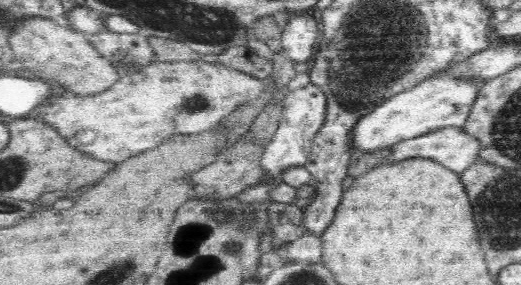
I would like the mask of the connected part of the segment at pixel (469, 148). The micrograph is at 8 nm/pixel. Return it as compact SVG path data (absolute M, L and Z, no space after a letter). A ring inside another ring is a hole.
M443 127L412 139L394 143L394 145L384 147L383 149L390 150L390 155L386 157L384 164L410 158L428 158L433 159L444 167L460 174L462 171L466 171L468 167L479 161L478 153L480 153L480 149L482 149L482 144L480 144L480 141L474 138L474 136L464 132L462 128Z

